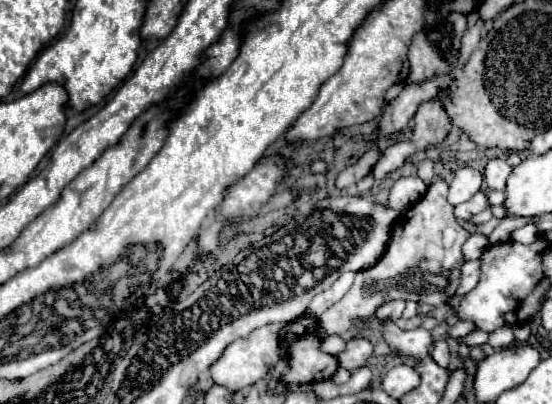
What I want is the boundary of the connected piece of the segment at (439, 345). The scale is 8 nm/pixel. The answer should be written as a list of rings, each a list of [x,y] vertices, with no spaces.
[[[438,338],[438,340],[434,340],[434,346],[432,346],[430,356],[432,356],[432,360],[434,360],[436,364],[440,364],[442,368],[448,366],[448,362],[450,362],[450,352],[448,352],[446,338]]]

